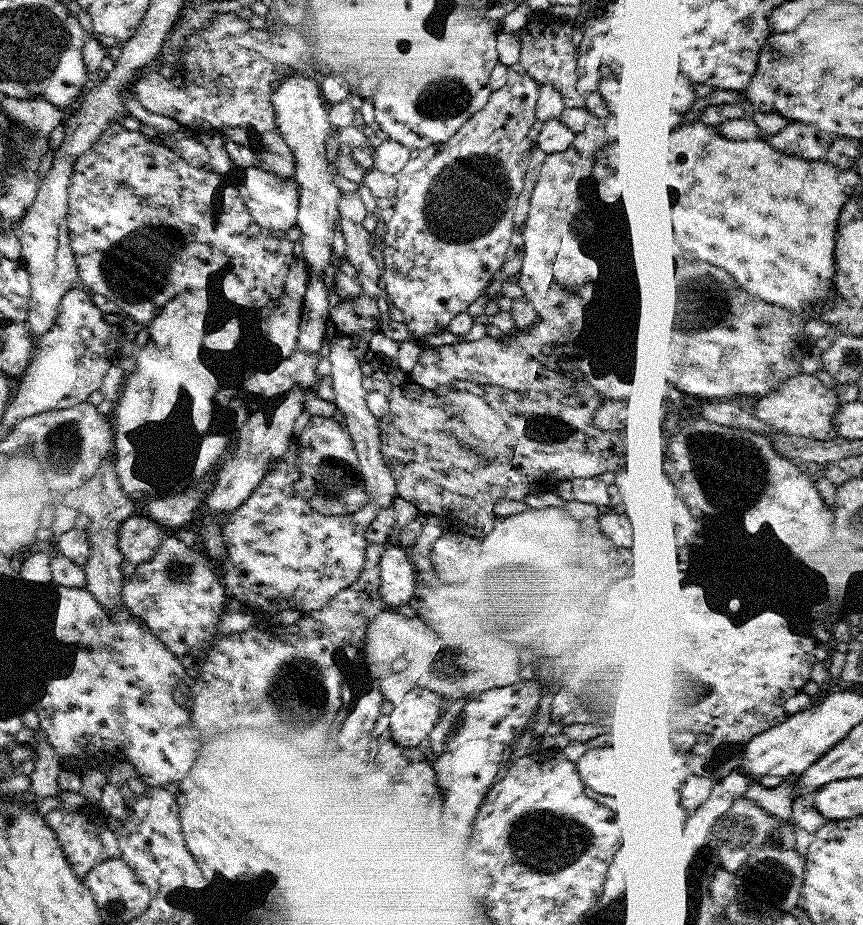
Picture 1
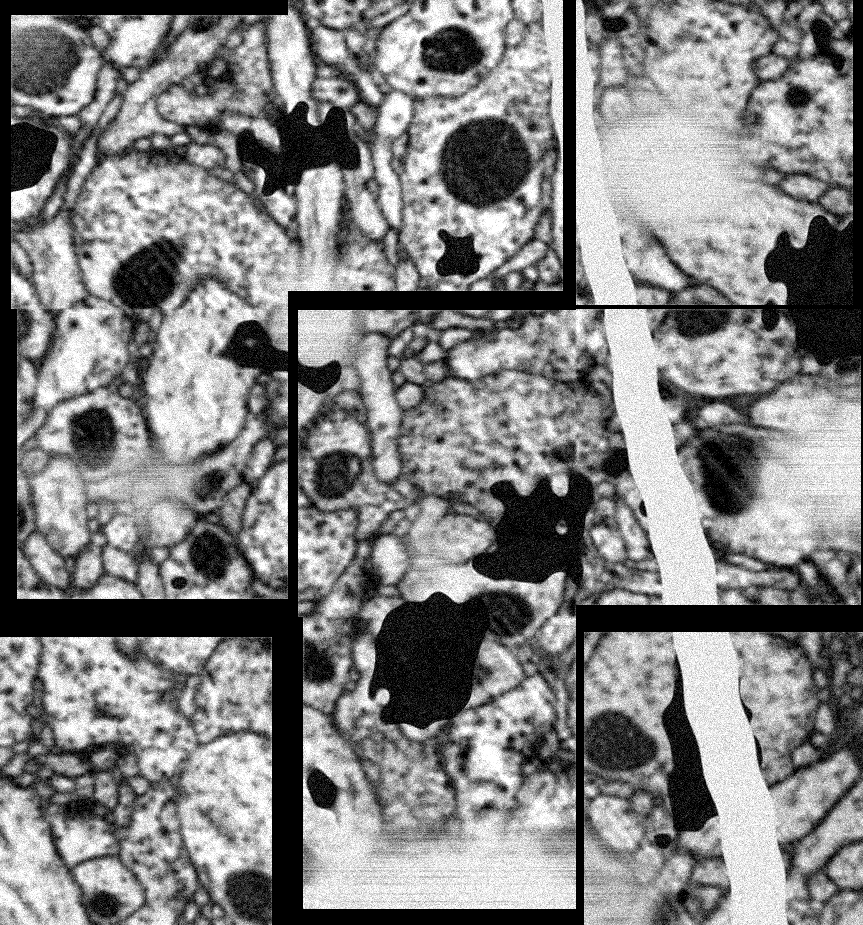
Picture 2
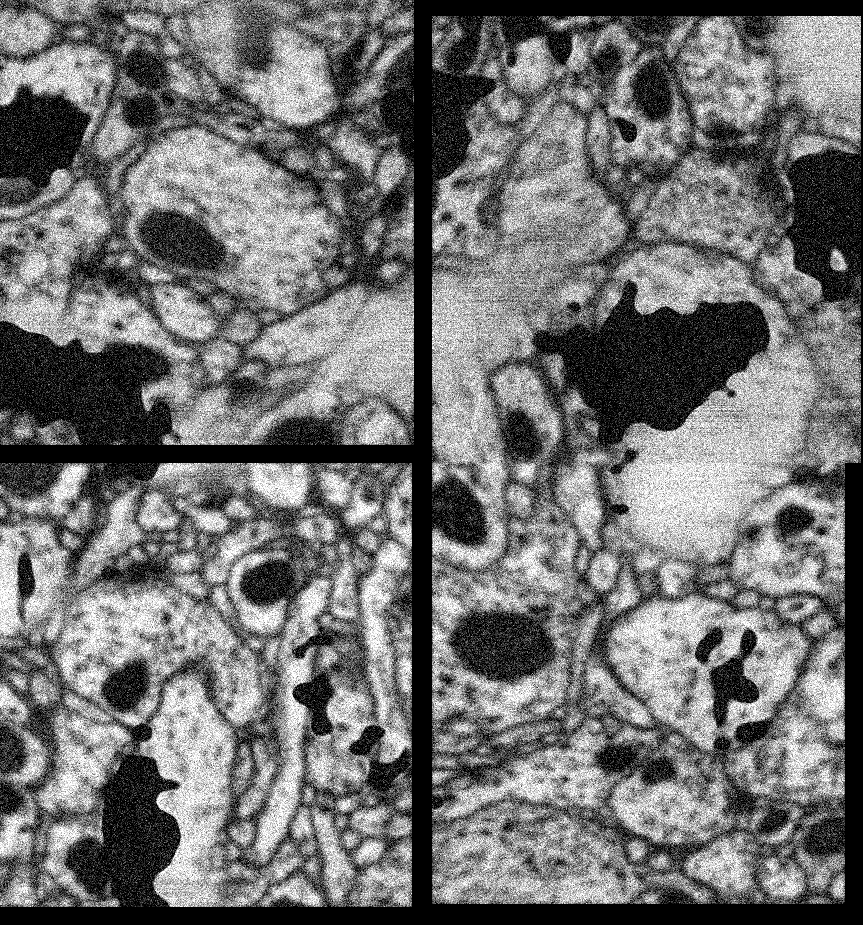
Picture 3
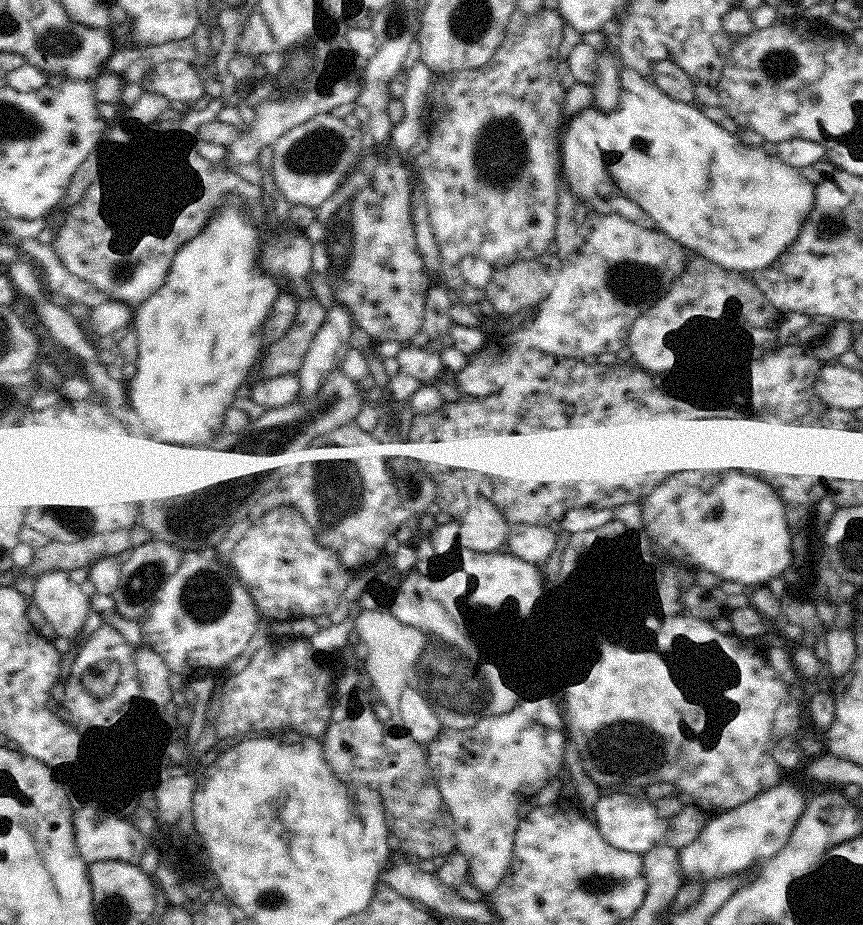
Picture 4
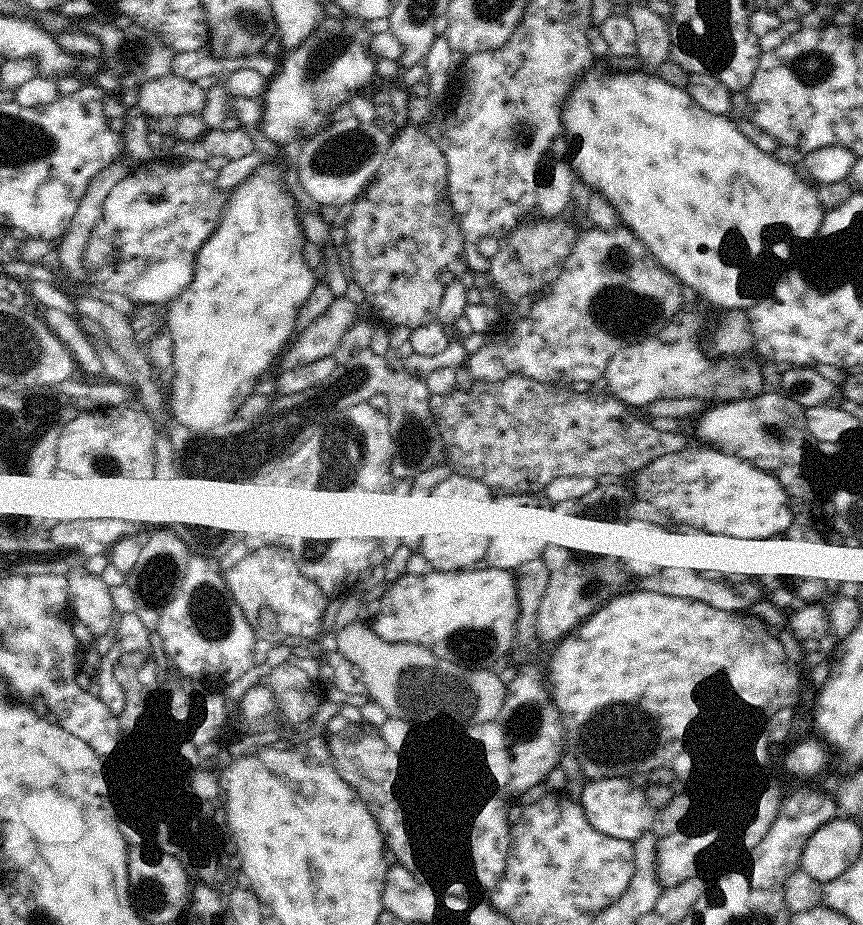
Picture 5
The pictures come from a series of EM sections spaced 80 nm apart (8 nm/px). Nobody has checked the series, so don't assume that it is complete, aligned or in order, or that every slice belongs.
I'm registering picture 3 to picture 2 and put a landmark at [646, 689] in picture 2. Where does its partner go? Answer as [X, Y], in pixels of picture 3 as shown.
[215, 196]

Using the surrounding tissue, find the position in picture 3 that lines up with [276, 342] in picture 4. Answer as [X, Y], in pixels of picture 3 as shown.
[242, 791]

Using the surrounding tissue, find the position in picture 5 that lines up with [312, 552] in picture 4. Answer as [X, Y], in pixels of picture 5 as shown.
[301, 576]

